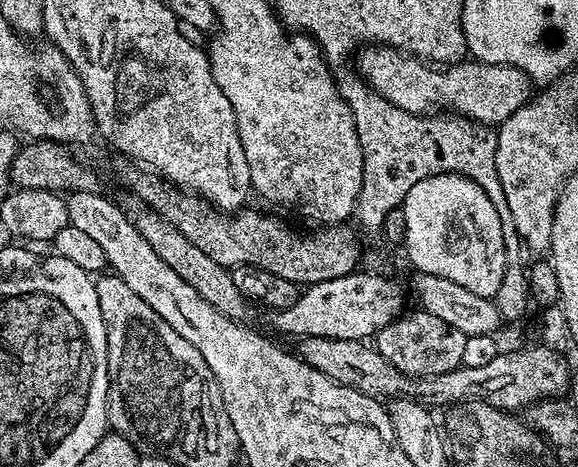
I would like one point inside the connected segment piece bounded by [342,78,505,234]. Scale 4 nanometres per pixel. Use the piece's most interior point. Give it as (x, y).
(399, 149)

